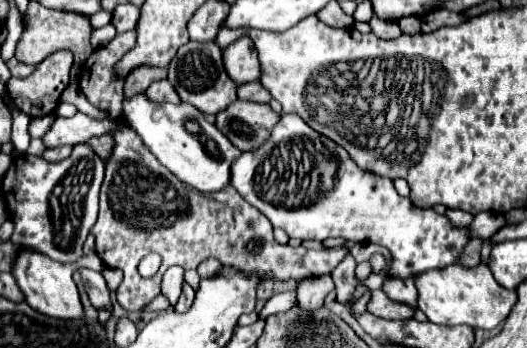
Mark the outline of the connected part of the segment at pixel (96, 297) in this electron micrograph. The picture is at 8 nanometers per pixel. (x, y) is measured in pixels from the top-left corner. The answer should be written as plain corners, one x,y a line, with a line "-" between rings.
79,267
79,275
83,279
83,285
85,285
85,291
91,299
91,303
97,307
97,309
109,309
111,311
111,301
109,301
109,289
105,285
105,279
101,273
97,271
91,271
87,267

